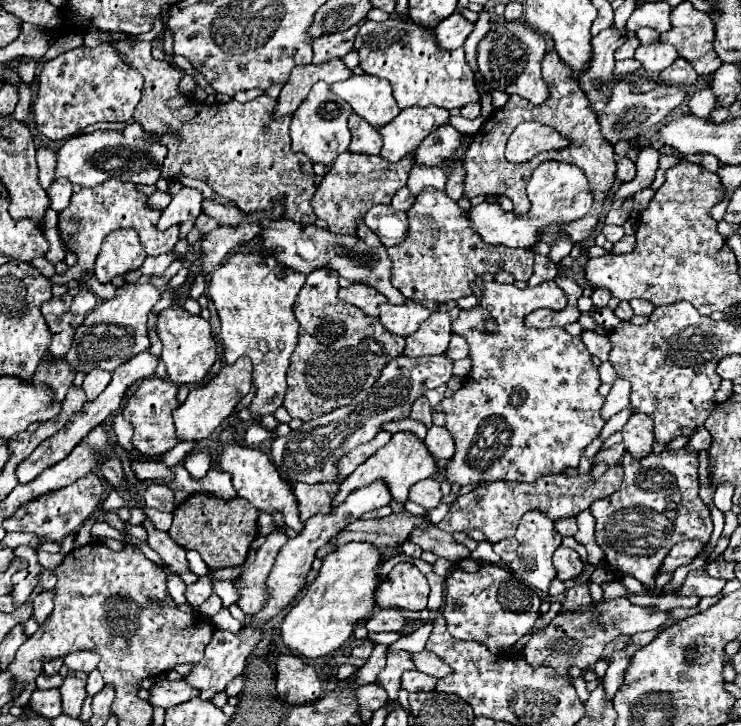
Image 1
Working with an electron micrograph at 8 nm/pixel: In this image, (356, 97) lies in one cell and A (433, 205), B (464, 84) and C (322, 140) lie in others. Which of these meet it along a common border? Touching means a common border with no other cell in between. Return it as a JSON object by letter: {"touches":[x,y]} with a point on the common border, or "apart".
{"A":"apart","B":{"touches":[389,84]},"C":{"touches":[341,98]}}

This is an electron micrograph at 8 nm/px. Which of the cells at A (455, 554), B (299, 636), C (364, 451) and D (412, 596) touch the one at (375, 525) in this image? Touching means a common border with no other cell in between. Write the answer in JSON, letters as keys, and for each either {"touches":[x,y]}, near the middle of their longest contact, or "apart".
{"A":{"touches":[420,529]},"B":{"touches":[362,541]},"C":"apart","D":"apart"}

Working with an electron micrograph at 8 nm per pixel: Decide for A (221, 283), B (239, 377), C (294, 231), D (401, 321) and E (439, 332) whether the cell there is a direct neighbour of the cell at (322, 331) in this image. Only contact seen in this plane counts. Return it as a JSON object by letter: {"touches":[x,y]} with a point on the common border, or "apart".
{"A":{"touches":[297,339]},"B":"apart","C":{"touches":[327,268]},"D":{"touches":[388,330]},"E":{"touches":[405,345]}}

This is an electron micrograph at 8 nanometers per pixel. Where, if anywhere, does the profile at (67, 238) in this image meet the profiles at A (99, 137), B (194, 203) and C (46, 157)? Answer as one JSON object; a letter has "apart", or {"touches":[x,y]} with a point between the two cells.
{"A":{"touches":[107,181]},"B":{"touches":[165,229]},"C":"apart"}

